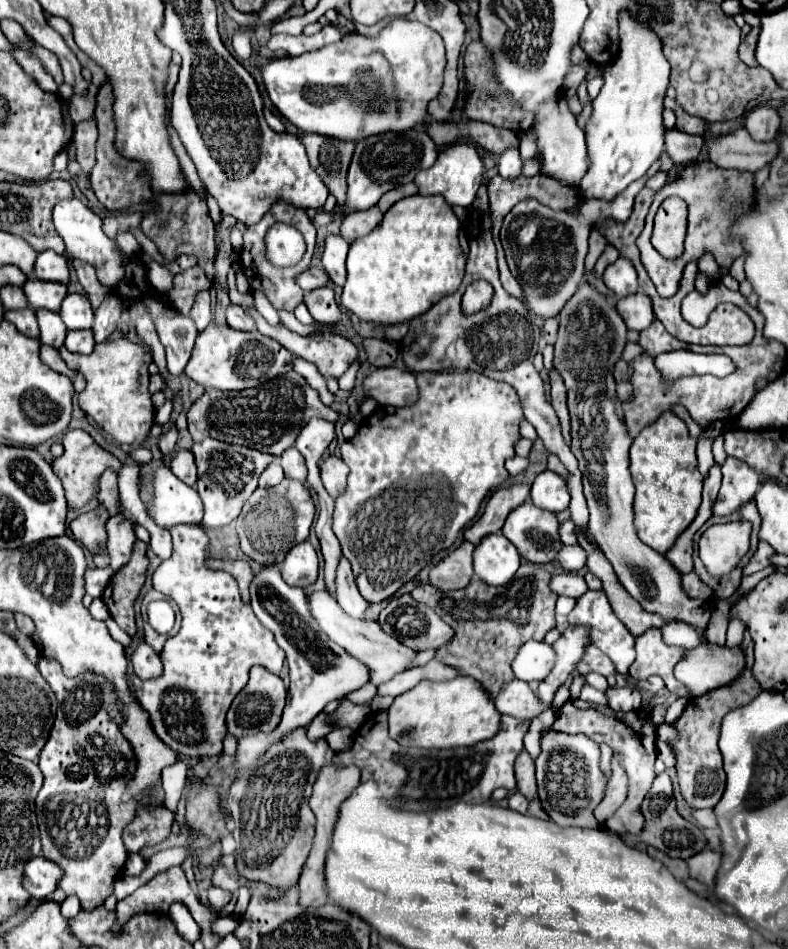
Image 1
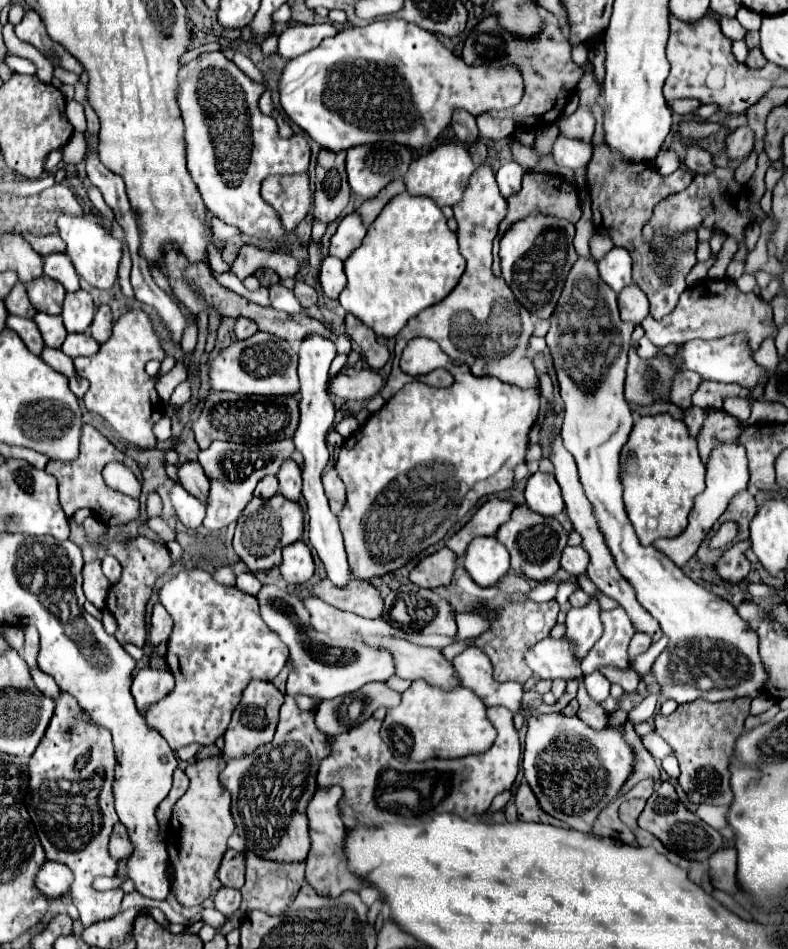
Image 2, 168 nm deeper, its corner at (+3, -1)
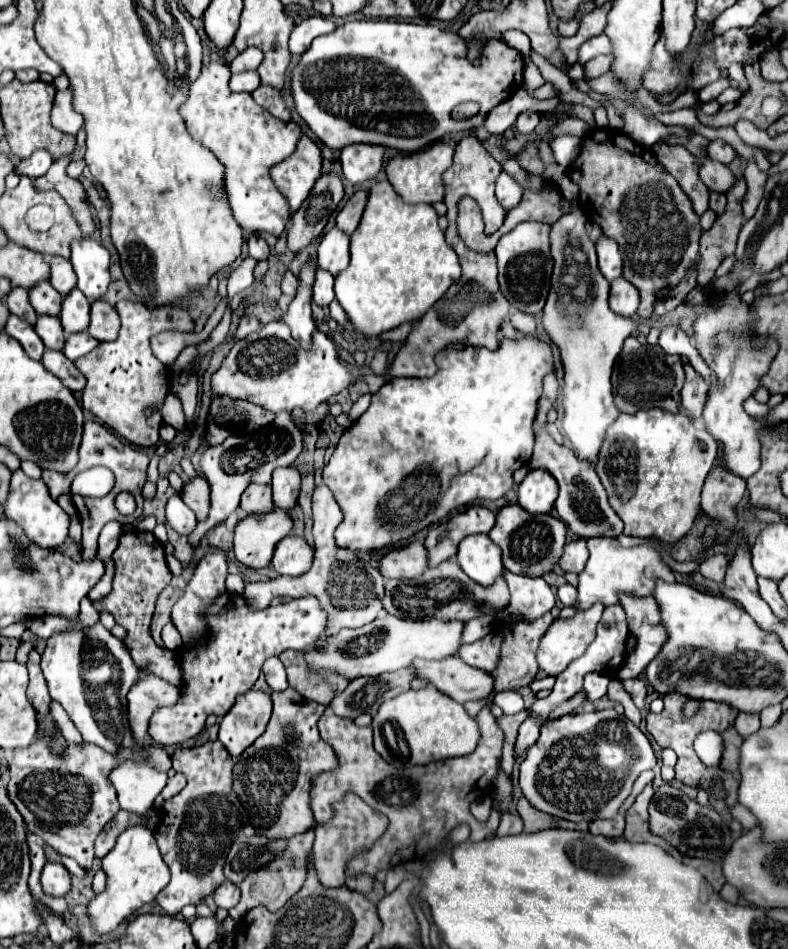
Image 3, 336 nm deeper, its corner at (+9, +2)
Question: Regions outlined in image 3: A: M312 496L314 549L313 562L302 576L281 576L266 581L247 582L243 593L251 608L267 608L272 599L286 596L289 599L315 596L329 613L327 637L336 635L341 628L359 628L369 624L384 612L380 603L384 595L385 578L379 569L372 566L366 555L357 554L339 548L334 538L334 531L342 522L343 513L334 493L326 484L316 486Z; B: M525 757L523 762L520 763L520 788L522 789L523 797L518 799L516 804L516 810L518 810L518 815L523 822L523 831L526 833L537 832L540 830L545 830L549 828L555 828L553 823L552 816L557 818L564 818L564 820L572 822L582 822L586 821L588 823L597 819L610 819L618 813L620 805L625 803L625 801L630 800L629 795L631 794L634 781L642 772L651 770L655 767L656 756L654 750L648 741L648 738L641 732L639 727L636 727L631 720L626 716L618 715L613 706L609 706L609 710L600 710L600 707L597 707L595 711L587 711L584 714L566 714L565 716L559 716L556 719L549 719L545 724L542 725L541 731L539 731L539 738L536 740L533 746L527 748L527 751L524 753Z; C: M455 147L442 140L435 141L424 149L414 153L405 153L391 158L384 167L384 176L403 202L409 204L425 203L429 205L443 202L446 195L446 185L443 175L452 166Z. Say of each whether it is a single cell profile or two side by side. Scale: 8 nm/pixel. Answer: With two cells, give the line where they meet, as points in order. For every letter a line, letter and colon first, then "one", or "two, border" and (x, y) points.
A: one
B: two, border (523, 797), (534, 807), (552, 815)
C: one

